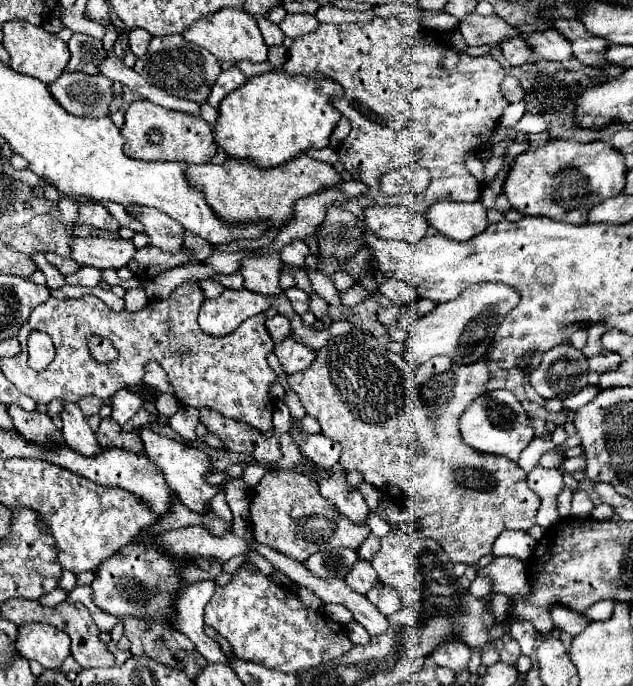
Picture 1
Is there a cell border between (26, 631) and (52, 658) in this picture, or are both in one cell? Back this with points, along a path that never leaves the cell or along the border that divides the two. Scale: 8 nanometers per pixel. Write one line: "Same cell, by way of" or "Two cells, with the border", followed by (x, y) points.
Same cell, by way of (35, 627)

